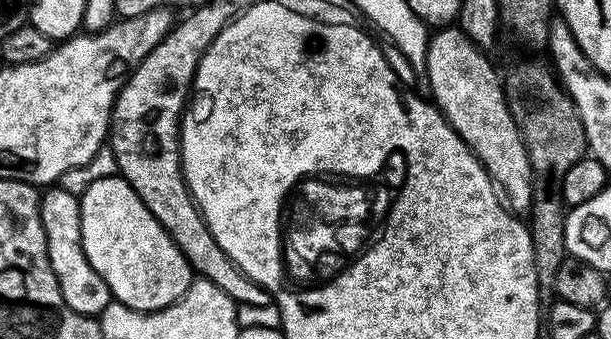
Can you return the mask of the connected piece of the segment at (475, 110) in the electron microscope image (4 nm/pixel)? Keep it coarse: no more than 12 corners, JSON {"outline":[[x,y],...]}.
{"outline":[[457,26],[430,35],[429,94],[511,212],[529,153],[490,58]]}

